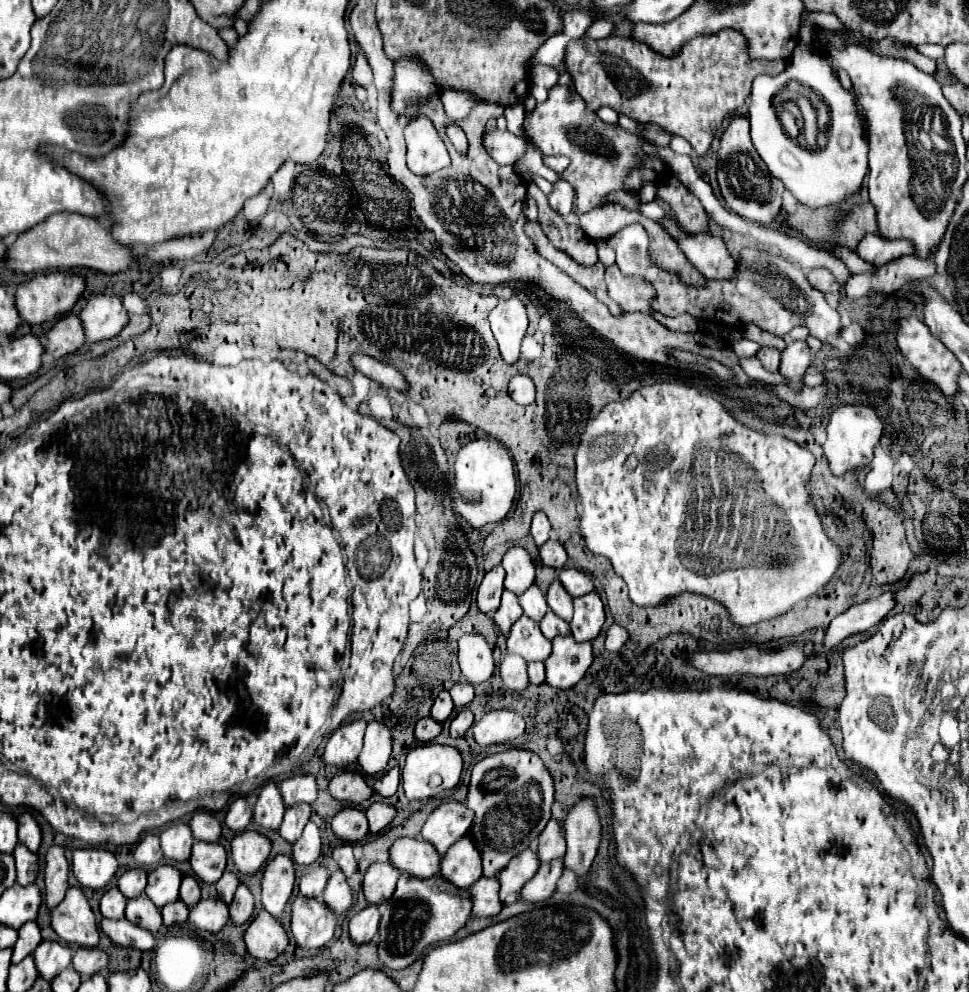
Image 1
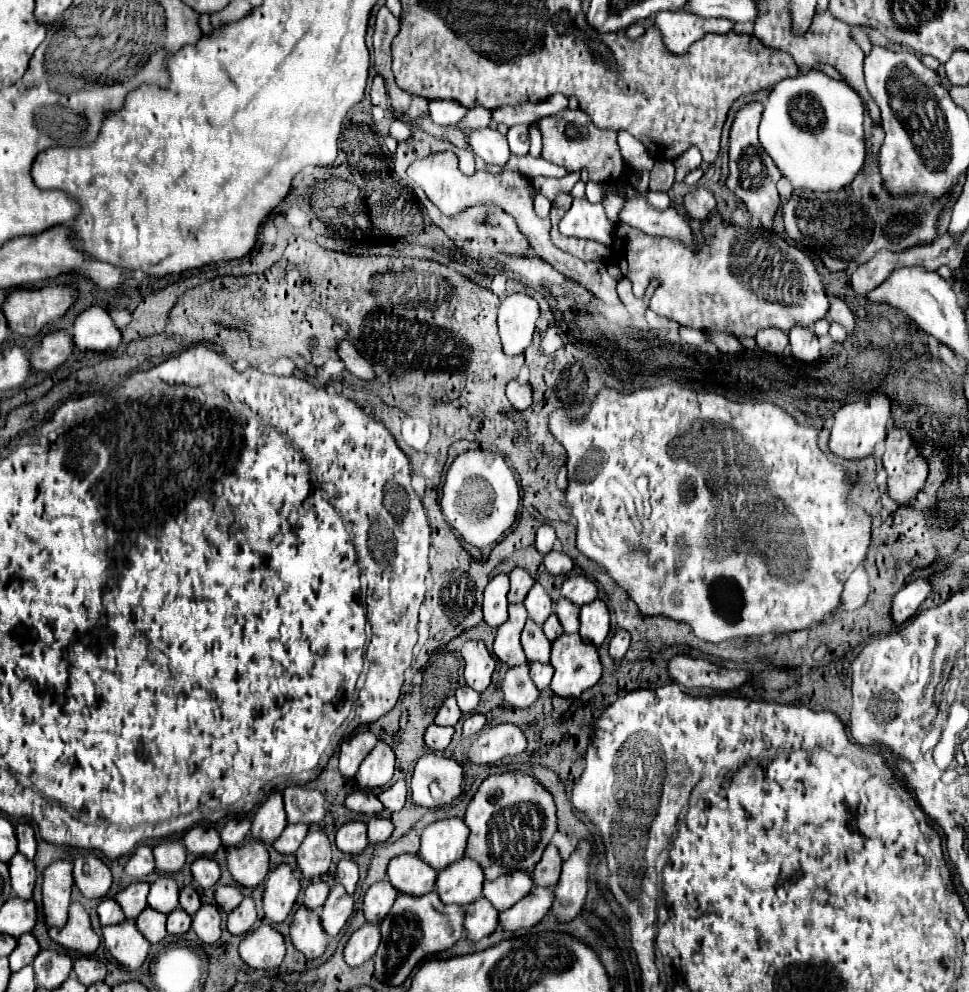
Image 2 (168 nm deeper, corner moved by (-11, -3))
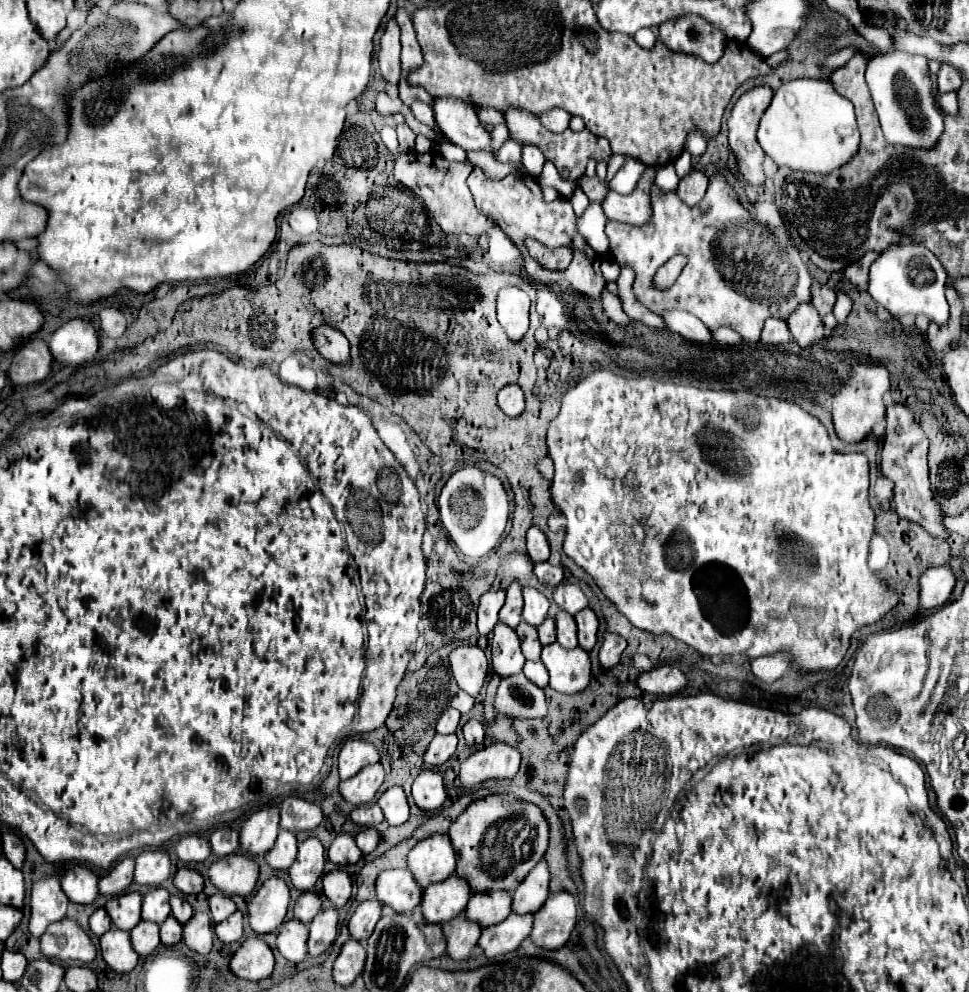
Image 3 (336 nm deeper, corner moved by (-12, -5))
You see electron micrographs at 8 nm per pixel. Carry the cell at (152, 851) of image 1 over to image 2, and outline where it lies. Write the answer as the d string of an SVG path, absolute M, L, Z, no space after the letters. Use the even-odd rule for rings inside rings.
M140 846L136 848L136 852L132 854L130 862L126 864L126 874L140 880L148 874L154 872L154 854L152 854L152 846Z

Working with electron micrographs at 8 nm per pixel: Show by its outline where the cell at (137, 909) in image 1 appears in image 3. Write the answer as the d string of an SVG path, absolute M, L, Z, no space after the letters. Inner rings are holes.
M141 920L141 922L129 932L133 950L135 950L139 956L147 956L147 954L151 954L151 952L159 946L159 934L157 934L157 930L159 930L157 924L151 924L151 922Z

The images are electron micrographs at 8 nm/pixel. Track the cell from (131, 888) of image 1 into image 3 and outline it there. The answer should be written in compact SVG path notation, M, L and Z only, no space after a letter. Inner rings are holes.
M123 892L115 898L111 898L105 904L105 910L115 928L129 932L141 920L141 894L139 892Z

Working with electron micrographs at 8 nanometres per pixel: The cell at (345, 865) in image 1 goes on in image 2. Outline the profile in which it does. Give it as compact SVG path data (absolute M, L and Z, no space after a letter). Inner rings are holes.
M342 858L336 868L336 882L346 888L348 894L354 894L358 884L358 864L352 858Z

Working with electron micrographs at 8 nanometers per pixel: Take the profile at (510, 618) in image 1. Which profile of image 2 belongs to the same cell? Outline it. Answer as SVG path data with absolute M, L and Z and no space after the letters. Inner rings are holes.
M510 604L510 618L498 628L494 640L494 654L500 662L508 666L518 666L526 662L526 656L520 646L520 632L528 620L528 612L524 604Z

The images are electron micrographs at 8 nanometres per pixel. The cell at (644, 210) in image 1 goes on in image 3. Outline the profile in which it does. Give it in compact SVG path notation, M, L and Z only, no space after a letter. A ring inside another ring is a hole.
M673 164L655 166L655 184L661 186L661 190L675 190L679 182L679 176L673 168Z

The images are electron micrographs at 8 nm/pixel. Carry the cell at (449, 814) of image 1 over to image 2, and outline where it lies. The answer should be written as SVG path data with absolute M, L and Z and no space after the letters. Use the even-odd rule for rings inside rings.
M444 818L430 824L422 834L418 856L436 870L460 860L466 852L468 828L462 818Z

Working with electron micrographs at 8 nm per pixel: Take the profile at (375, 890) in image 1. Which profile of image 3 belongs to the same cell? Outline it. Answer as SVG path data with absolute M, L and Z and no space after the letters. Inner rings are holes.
M369 900L369 902L361 902L355 910L355 914L351 916L347 928L353 940L357 942L365 942L369 938L369 934L373 932L373 926L379 922L381 918L381 904L377 900Z

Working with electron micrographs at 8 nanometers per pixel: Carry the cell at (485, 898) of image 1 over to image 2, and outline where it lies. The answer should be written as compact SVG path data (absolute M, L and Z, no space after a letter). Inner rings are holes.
M480 896L466 908L466 922L464 928L468 930L470 940L480 940L482 936L490 934L498 926L498 910L484 898Z

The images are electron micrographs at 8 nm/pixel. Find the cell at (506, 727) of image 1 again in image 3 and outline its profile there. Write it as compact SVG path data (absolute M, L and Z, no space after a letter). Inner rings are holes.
M495 742L473 752L459 770L463 788L479 786L487 780L513 780L519 770L521 754L509 744Z

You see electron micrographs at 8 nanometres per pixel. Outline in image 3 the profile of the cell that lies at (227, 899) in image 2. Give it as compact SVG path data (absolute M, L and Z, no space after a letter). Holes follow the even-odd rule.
M215 894L209 898L209 904L211 904L211 920L217 924L217 922L223 922L225 918L229 918L237 906L233 904L233 900L225 894Z

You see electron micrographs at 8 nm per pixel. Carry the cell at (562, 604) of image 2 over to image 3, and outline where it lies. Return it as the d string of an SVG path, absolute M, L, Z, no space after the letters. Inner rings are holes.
M565 610L557 612L557 642L563 648L577 648L577 626L573 622L571 614L565 614Z

